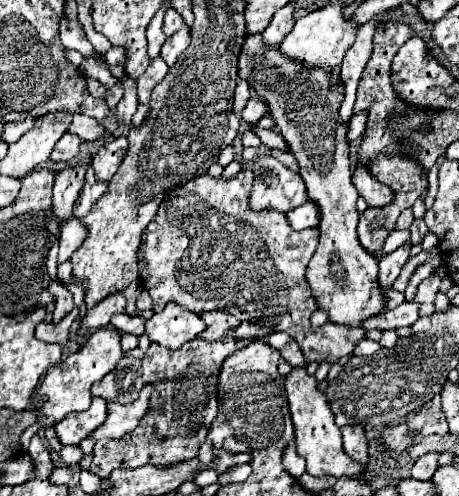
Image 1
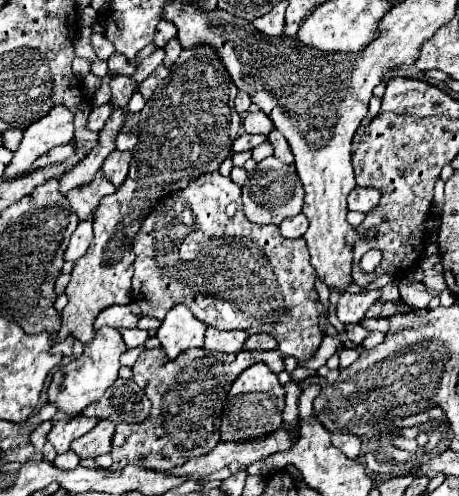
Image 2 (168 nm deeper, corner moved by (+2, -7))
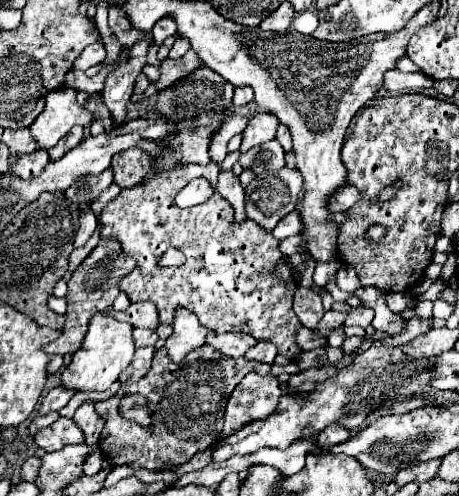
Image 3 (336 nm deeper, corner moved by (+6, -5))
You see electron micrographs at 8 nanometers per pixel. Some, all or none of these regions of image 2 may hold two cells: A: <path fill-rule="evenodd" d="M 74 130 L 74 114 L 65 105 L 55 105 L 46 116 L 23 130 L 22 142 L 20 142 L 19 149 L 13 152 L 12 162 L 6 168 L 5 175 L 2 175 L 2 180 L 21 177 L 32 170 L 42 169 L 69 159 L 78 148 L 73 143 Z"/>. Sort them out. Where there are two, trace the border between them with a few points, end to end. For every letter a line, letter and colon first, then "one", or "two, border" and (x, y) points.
A: two, border (72, 143), (53, 146), (32, 164), (33, 169)

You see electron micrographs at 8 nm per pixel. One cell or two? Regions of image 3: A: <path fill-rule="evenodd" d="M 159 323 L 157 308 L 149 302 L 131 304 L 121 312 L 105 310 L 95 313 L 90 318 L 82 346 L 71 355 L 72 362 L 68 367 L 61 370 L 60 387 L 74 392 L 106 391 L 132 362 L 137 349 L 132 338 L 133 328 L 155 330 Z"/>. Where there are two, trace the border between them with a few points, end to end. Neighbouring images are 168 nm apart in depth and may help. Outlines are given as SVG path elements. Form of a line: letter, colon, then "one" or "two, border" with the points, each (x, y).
A: two, border (101, 313), (128, 322), (133, 327)

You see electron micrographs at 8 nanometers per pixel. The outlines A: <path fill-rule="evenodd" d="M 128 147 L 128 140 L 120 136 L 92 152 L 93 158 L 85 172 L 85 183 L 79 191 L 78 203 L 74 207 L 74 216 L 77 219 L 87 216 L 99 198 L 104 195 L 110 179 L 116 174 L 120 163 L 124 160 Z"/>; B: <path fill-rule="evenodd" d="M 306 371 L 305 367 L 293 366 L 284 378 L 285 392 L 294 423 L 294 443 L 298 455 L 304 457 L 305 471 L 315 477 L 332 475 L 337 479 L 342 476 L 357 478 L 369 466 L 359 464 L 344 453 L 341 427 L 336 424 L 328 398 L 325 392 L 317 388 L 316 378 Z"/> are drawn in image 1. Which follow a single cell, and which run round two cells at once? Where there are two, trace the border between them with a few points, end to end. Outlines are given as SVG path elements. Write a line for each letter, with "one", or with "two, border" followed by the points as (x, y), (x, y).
A: two, border (89, 167), (92, 169), (96, 180), (107, 183)
B: one

